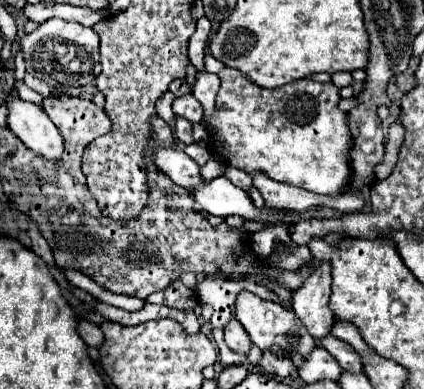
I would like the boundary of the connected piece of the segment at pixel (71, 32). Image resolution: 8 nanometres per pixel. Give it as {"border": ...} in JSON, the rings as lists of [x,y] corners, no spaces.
{"border":[[[48,19],[36,31],[22,37],[20,47],[24,49],[26,71],[50,87],[82,87],[96,79],[100,73],[98,61],[98,35],[80,23],[64,19]]]}

